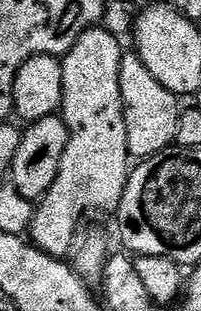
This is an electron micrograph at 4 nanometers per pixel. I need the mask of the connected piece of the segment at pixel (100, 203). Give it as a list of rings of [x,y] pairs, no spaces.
[[[95,28],[85,30],[80,40],[76,40],[76,44],[72,44],[70,51],[61,59],[64,92],[60,116],[70,133],[68,148],[64,148],[64,160],[60,160],[60,172],[56,172],[52,188],[48,188],[46,195],[37,203],[28,231],[29,241],[54,258],[65,259],[75,249],[82,214],[113,215],[122,203],[124,188],[128,184],[132,169],[128,132],[124,124],[124,108],[120,96],[120,64],[123,53],[124,46],[118,43],[113,35],[103,28]]]

